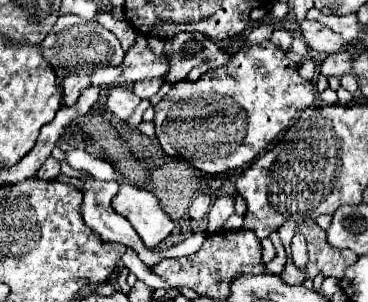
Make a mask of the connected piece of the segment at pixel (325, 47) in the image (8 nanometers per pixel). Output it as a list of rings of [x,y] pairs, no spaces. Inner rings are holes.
[[[304,19],[300,23],[300,35],[304,37],[304,41],[312,49],[316,49],[320,53],[336,53],[344,47],[344,41],[342,41],[340,35],[332,33],[332,29],[328,29],[322,23],[316,23],[316,21]]]

